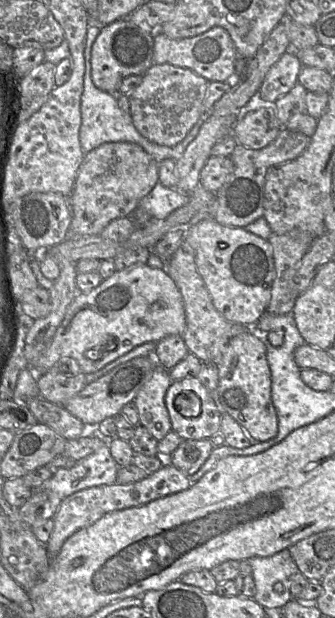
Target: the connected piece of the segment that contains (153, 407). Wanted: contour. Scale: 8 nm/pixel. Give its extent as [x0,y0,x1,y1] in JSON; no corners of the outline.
[134,364,172,441]

